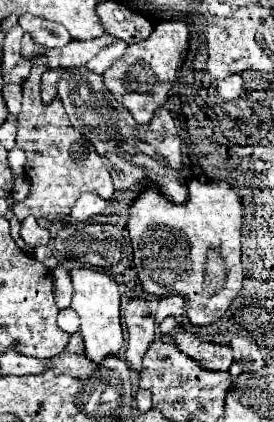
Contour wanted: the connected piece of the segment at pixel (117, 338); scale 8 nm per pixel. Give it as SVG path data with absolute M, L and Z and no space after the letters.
M73 269L69 275L75 291L71 309L77 311L77 315L81 317L79 333L85 341L85 353L91 361L99 365L105 357L117 355L125 343L119 323L119 287L107 273L95 269Z

